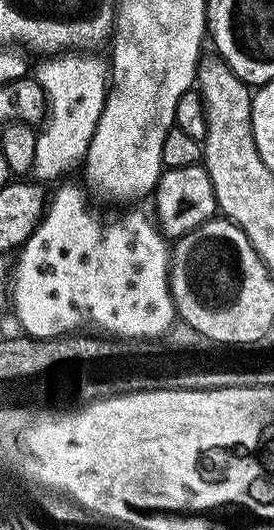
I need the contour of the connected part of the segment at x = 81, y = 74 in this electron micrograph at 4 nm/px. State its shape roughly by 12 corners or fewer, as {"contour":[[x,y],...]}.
{"contour":[[41,59],[46,97],[33,181],[81,163],[104,112],[108,62]]}

